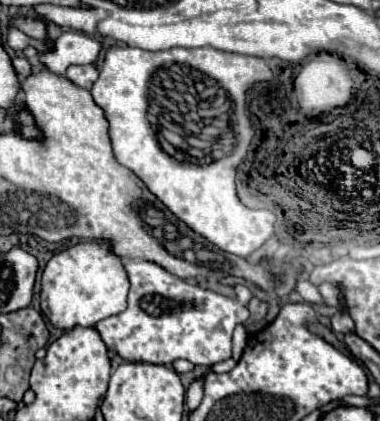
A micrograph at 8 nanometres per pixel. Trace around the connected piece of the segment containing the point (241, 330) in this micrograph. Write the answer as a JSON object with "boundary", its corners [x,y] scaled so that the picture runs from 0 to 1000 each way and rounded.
{"boundary":[[[624,772],[618,791],[613,791],[613,853],[618,853],[618,857],[629,857],[629,853],[634,853],[639,829],[645,829],[645,815],[650,815],[645,777],[639,777],[639,772]]]}

